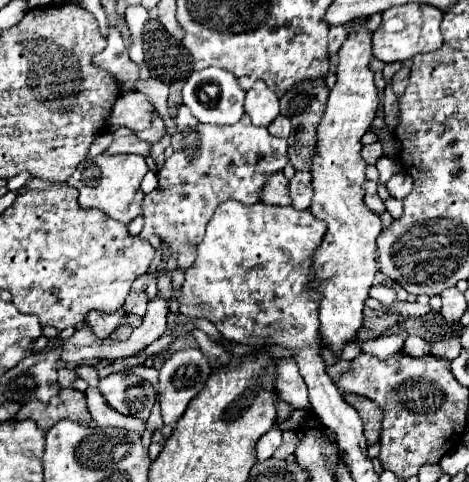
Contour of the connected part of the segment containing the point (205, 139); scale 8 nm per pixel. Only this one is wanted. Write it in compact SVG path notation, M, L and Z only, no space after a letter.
M179 106L179 114L175 122L177 122L177 132L171 136L171 146L175 152L171 158L167 158L163 170L159 170L159 186L153 192L149 192L143 200L145 226L139 236L143 240L149 240L151 236L159 236L159 240L165 242L169 248L169 256L159 262L153 280L157 280L159 274L173 274L177 268L185 272L195 260L195 248L203 240L205 226L211 220L215 208L225 200L237 200L241 204L261 202L261 192L269 176L281 172L289 162L287 140L271 136L269 130L263 126L253 126L247 114L233 126L209 126L209 124L201 124L189 112L189 108Z

